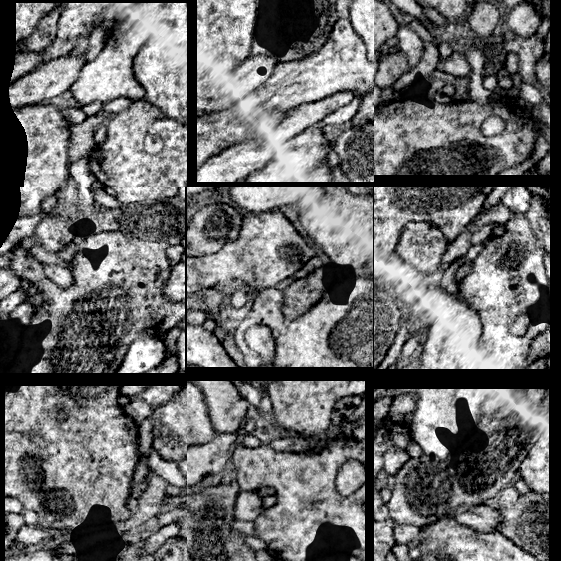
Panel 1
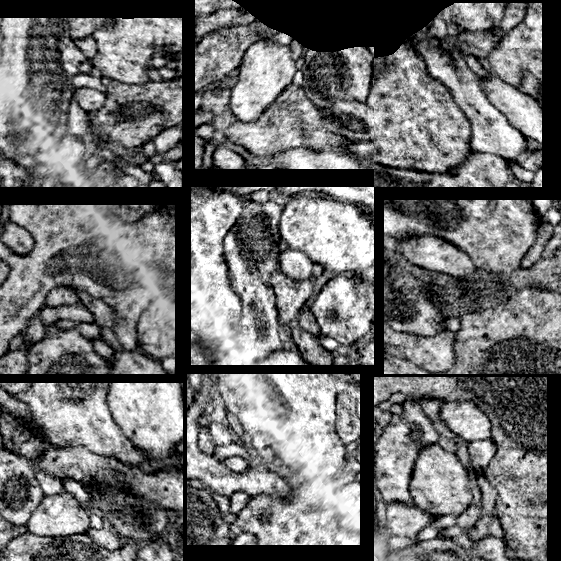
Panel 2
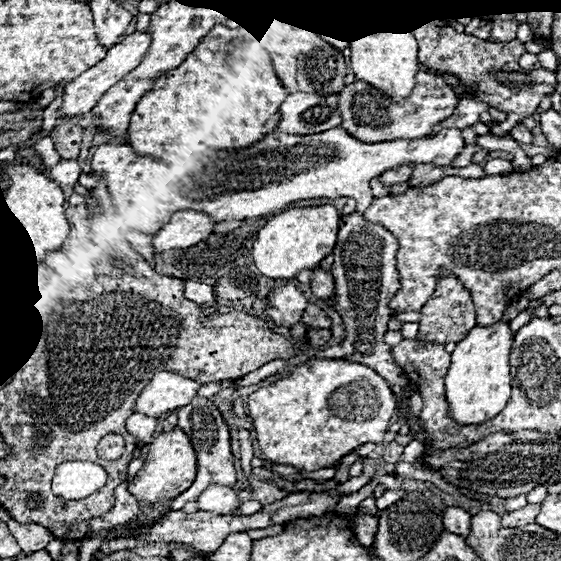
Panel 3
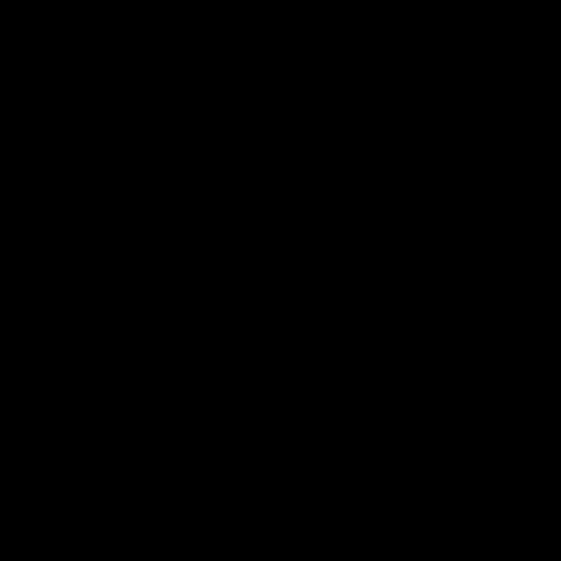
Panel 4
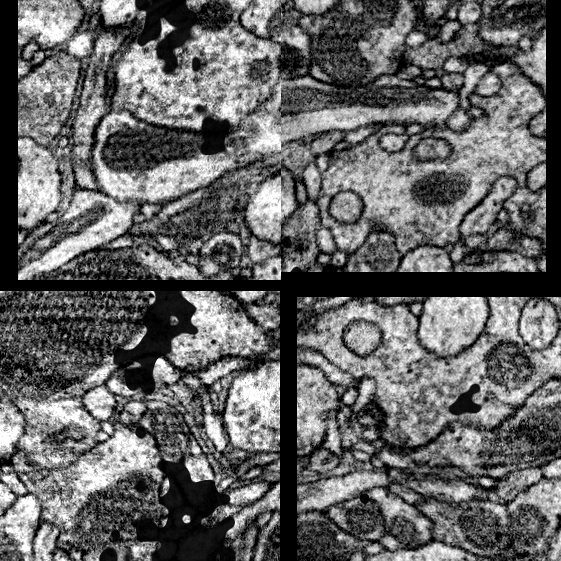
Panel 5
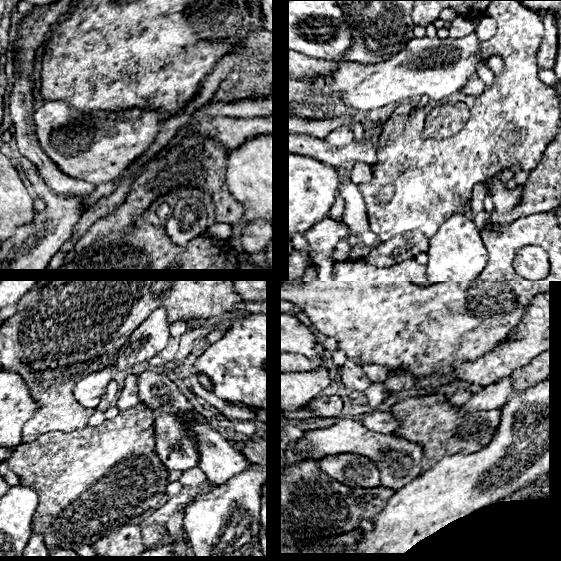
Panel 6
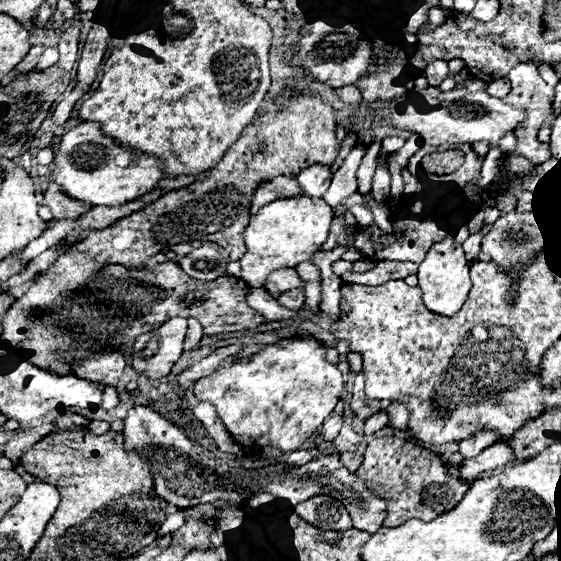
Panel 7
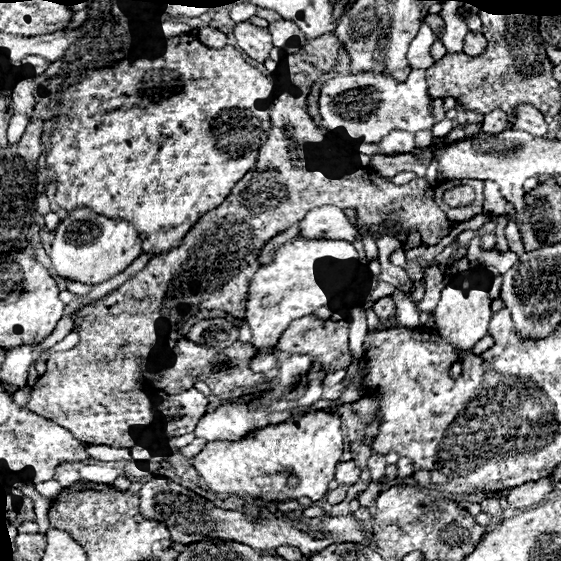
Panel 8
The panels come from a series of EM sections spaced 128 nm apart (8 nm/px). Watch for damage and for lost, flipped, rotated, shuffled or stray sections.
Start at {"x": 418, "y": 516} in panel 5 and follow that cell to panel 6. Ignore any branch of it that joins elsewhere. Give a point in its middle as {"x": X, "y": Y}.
{"x": 401, "y": 462}

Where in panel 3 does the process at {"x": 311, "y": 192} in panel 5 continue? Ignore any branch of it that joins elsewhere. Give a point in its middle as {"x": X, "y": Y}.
{"x": 284, "y": 168}

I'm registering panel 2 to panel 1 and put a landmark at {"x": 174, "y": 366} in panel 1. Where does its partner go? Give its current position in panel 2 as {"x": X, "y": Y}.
{"x": 440, "y": 427}

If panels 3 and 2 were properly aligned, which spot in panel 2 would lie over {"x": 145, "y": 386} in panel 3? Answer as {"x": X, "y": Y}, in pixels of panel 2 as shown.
{"x": 472, "y": 413}

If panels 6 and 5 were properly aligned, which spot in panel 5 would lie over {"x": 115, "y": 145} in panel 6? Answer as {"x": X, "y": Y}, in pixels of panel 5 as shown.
{"x": 156, "y": 175}

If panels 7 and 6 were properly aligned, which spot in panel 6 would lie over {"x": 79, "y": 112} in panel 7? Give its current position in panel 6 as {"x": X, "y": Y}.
{"x": 31, "y": 103}

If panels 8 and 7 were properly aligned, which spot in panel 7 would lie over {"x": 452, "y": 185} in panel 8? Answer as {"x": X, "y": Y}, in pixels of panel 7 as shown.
{"x": 438, "y": 149}

